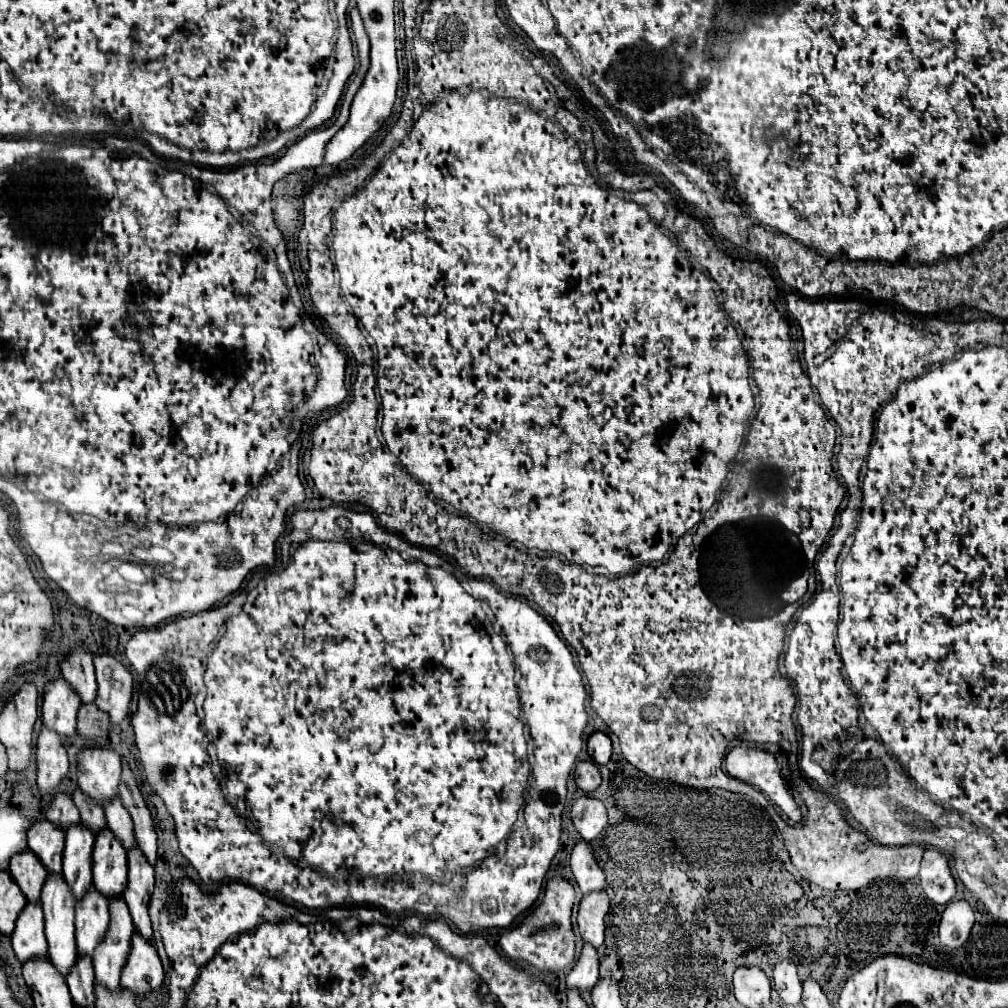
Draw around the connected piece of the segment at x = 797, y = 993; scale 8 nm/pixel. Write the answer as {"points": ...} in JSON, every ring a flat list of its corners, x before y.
{"points":[[791,958,787,960,779,960,773,966,771,972,773,978,773,986,779,992,779,996,785,1000,787,1006,795,1006,801,1002,801,980,797,976,797,968,791,962]]}

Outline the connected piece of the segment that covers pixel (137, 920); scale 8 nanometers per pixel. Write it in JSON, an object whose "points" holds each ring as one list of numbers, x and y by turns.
{"points":[[139,846,131,848,131,852,127,852,127,866,129,866,129,874,127,874,127,886,123,890,123,898,127,900,135,928,147,940,151,940,153,930,151,930,147,906,149,906,149,898,153,892,153,882,155,882,153,874,155,872]]}

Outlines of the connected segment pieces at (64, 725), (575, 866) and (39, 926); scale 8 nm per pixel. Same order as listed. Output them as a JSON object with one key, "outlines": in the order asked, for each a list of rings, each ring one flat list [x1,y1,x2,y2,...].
{"outlines":[[[63,676,47,682,41,706,45,726,59,732,61,736,73,736,79,704,81,704,79,694]],[[579,840,571,852,571,870,583,894,605,890,605,874,597,866,593,848,587,840]],[[41,900,27,902,21,910,15,930,11,934,13,950,21,962,29,958,43,958,47,956,47,940,45,940,45,926,43,926,43,906]]]}

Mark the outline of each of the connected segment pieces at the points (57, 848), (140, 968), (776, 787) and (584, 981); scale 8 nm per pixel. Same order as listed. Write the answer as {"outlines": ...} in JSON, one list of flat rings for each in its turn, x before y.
{"outlines":[[[39,818,27,830,27,844,41,858,49,872,61,872,65,846,63,828,59,828,55,822,49,822,47,818]],[[137,930,131,936,131,952,127,964,121,972,121,984,135,992,135,996,145,996,163,984,163,966,157,956,155,946,151,946]],[[745,744,733,746,725,756,725,768,733,778,743,780,763,792,793,822,801,820,801,808,793,800,785,780,781,778,779,764,769,750]],[[585,944,581,950,581,956,577,958,575,966,567,974,567,986,585,990,585,988,593,988,597,980,599,980,597,950,591,944]]]}

